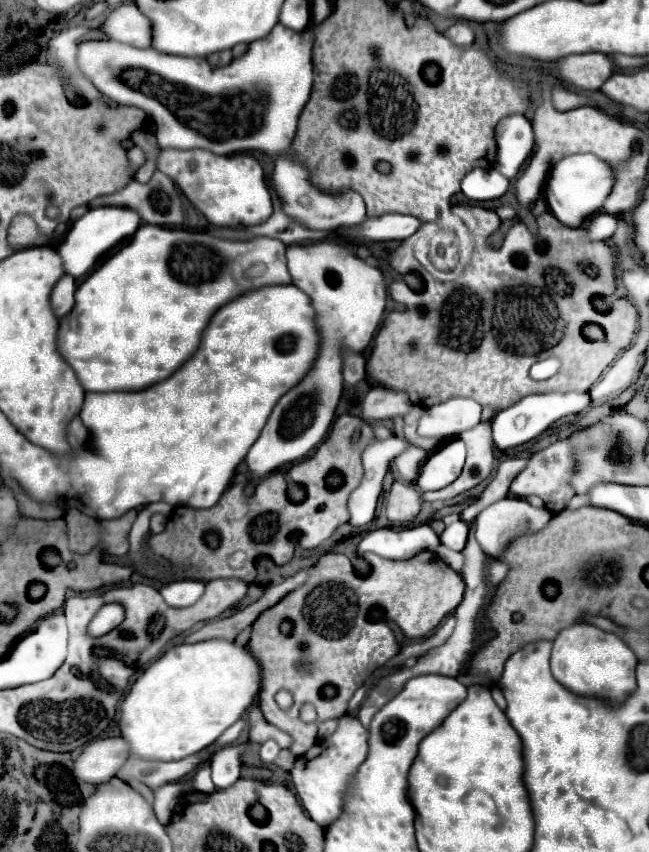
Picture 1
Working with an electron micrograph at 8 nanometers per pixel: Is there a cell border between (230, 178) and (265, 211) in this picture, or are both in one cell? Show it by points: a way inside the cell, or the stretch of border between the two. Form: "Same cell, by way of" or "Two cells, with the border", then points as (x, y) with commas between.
Same cell, by way of (252, 193)

